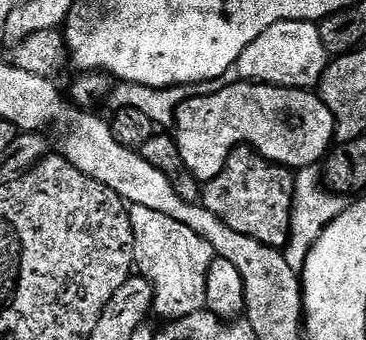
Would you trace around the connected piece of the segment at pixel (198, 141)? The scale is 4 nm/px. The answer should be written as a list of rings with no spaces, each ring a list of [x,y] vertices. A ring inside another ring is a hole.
[[[239,80],[236,83],[236,86],[227,86],[224,90],[215,90],[212,94],[203,94],[200,98],[195,98],[195,96],[188,97],[187,101],[181,102],[179,109],[175,111],[173,119],[175,143],[179,145],[181,160],[185,160],[185,168],[189,168],[189,172],[193,172],[193,176],[200,184],[206,184],[209,180],[213,180],[213,176],[217,176],[217,172],[221,172],[221,168],[225,168],[225,160],[229,156],[229,152],[233,152],[235,146],[251,146],[258,154],[268,158],[270,162],[276,162],[278,166],[286,166],[288,168],[313,166],[322,163],[326,159],[333,143],[336,141],[335,121],[333,120],[333,114],[329,112],[329,108],[323,103],[323,99],[319,97],[318,93],[312,92],[310,89],[290,90],[284,86],[256,84],[246,80]]]

